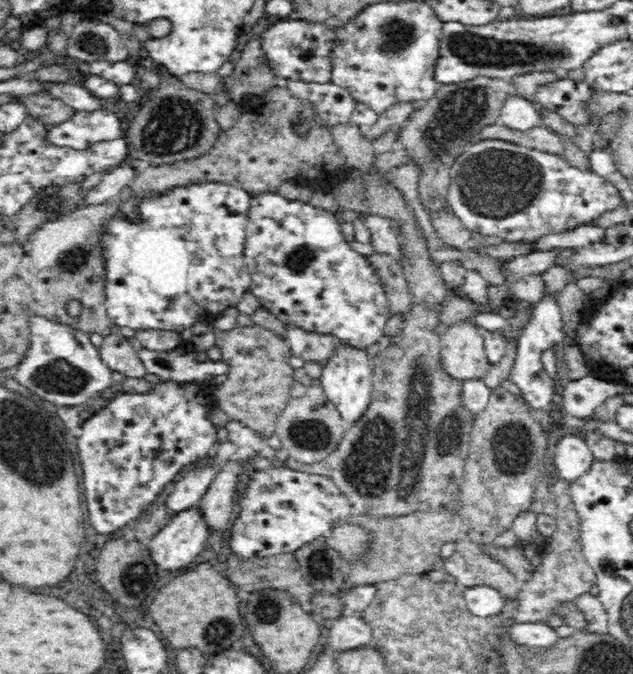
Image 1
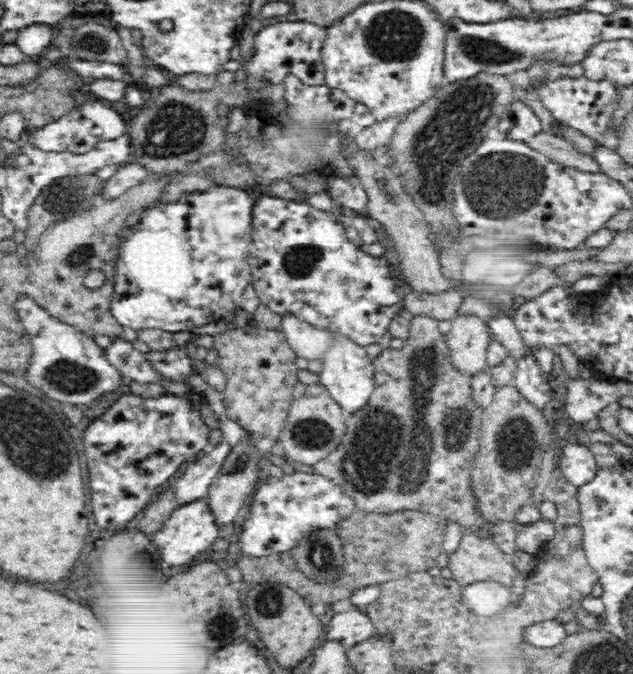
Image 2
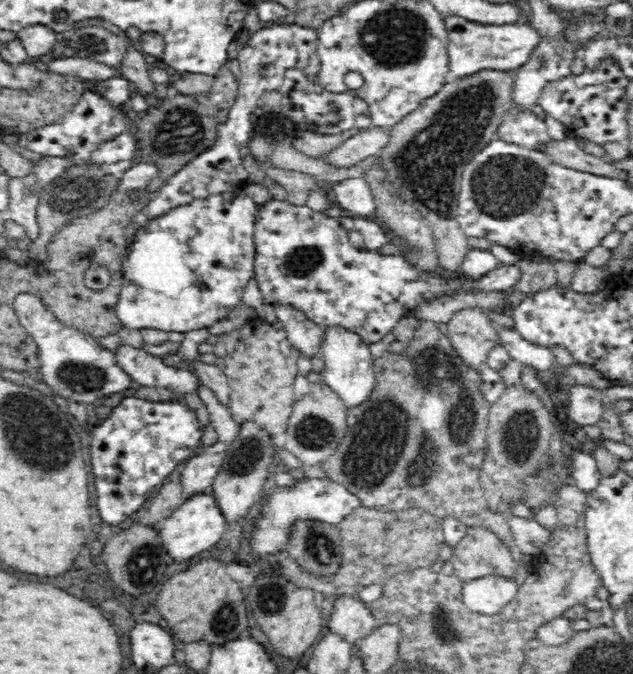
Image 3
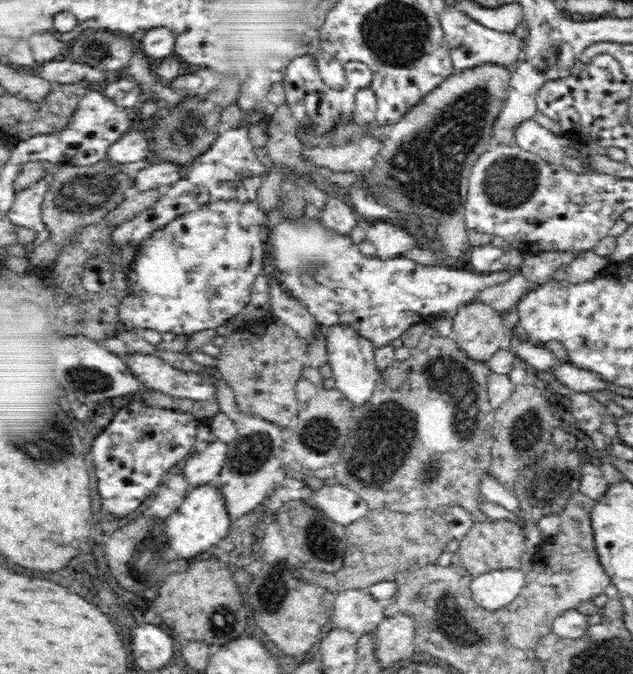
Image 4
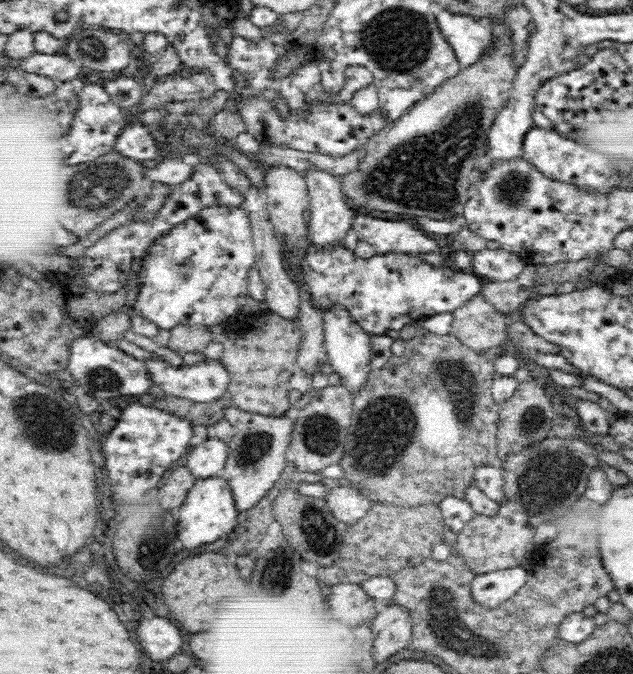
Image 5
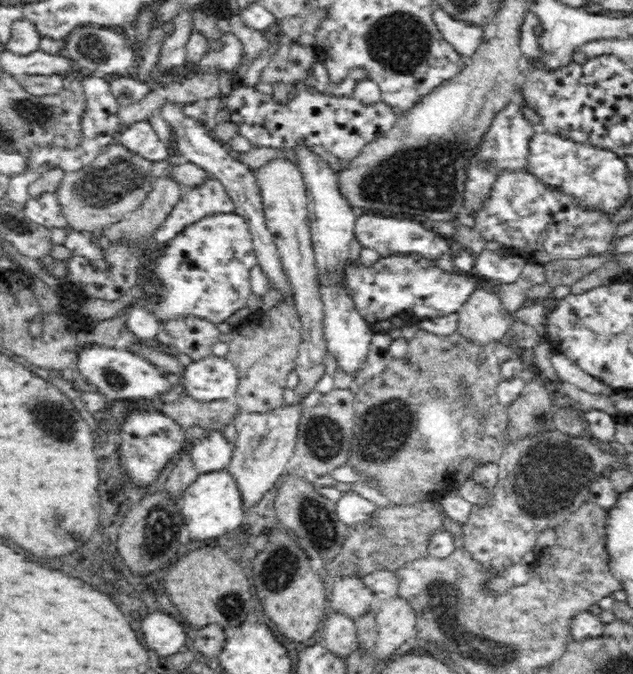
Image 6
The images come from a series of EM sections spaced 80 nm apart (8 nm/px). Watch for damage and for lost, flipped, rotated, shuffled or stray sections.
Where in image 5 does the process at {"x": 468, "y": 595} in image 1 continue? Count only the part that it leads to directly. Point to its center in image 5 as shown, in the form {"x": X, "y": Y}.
{"x": 492, "y": 588}

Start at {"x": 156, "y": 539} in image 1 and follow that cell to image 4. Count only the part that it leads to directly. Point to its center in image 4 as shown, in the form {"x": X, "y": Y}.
{"x": 203, "y": 520}

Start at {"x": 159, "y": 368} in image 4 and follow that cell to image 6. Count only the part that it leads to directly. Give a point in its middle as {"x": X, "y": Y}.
{"x": 211, "y": 379}

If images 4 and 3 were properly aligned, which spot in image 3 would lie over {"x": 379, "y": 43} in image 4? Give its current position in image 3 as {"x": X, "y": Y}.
{"x": 378, "y": 49}

